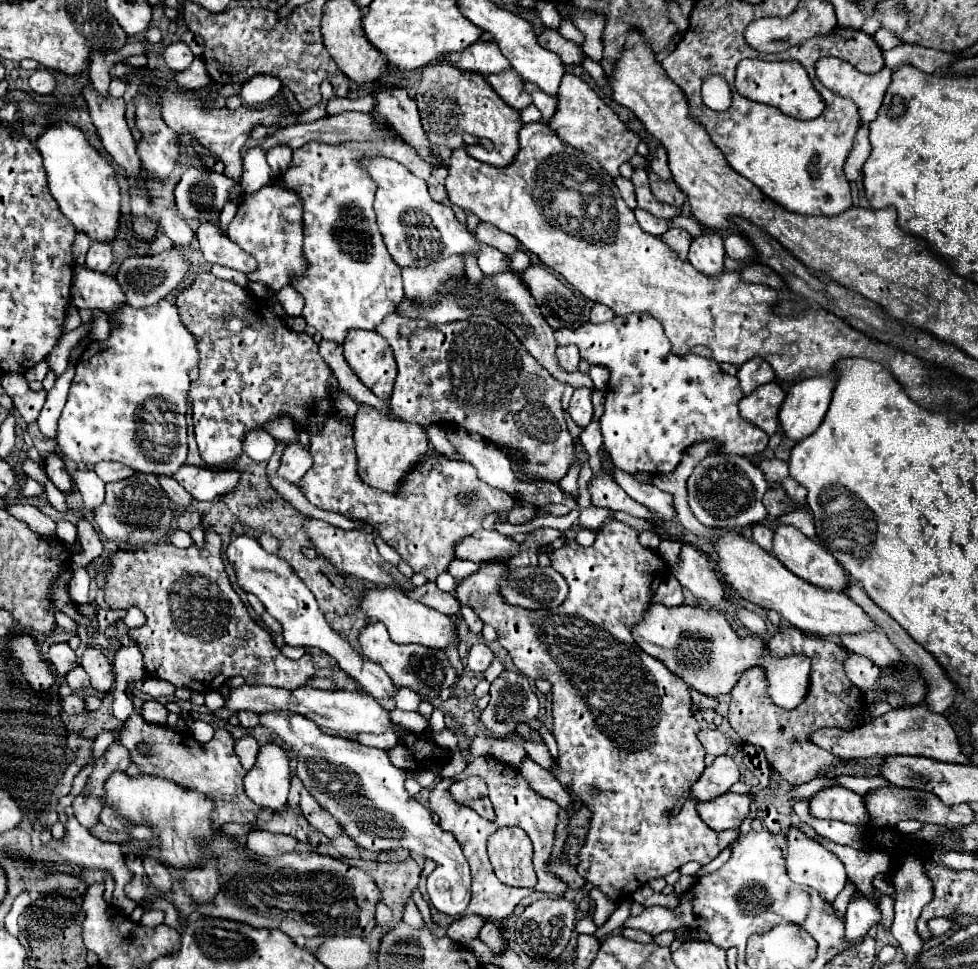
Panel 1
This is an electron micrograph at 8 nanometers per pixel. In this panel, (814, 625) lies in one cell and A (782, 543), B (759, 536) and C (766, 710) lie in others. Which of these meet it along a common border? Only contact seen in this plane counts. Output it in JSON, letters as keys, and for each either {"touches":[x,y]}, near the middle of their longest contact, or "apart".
{"A":{"touches":[802,577]},"B":{"touches":[761,547]},"C":{"touches":[811,632]}}

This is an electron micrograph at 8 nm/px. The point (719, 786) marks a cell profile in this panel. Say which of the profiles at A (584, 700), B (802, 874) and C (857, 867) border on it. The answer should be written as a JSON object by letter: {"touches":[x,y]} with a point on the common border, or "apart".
{"A":{"touches":[693,784]},"B":"apart","C":"apart"}

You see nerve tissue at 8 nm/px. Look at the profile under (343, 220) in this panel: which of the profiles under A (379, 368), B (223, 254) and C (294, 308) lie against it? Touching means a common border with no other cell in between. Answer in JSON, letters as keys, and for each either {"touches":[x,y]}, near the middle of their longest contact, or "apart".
{"A":{"touches":[356,328]},"B":"apart","C":{"touches":[303,299]}}

